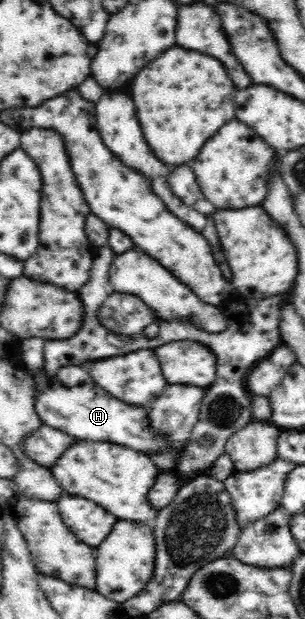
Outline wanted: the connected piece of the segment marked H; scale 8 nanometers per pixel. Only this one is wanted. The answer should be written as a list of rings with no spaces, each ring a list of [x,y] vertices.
[[[62,367],[56,375],[34,377],[34,409],[41,422],[78,440],[116,443],[142,452],[162,452],[169,443],[149,427],[148,407],[136,407],[116,399],[96,385],[82,367]]]

